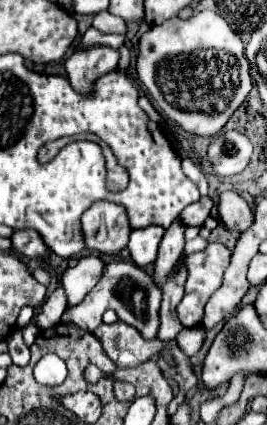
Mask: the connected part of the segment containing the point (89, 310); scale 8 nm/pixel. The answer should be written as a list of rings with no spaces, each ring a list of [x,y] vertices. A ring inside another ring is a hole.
[[[111,261],[105,267],[101,281],[85,295],[85,299],[67,309],[61,317],[61,323],[75,323],[85,331],[95,331],[101,323],[101,315],[105,309],[113,309],[119,315],[119,321],[133,325],[145,339],[155,339],[159,331],[159,301],[161,301],[161,287],[151,281],[151,273],[137,267],[133,261]]]

